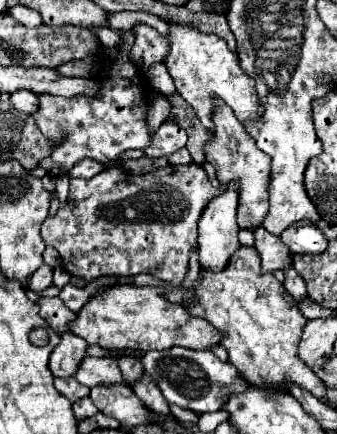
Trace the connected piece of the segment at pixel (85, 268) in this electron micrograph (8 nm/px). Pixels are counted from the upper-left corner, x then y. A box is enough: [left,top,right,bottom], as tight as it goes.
[42,164,220,286]

